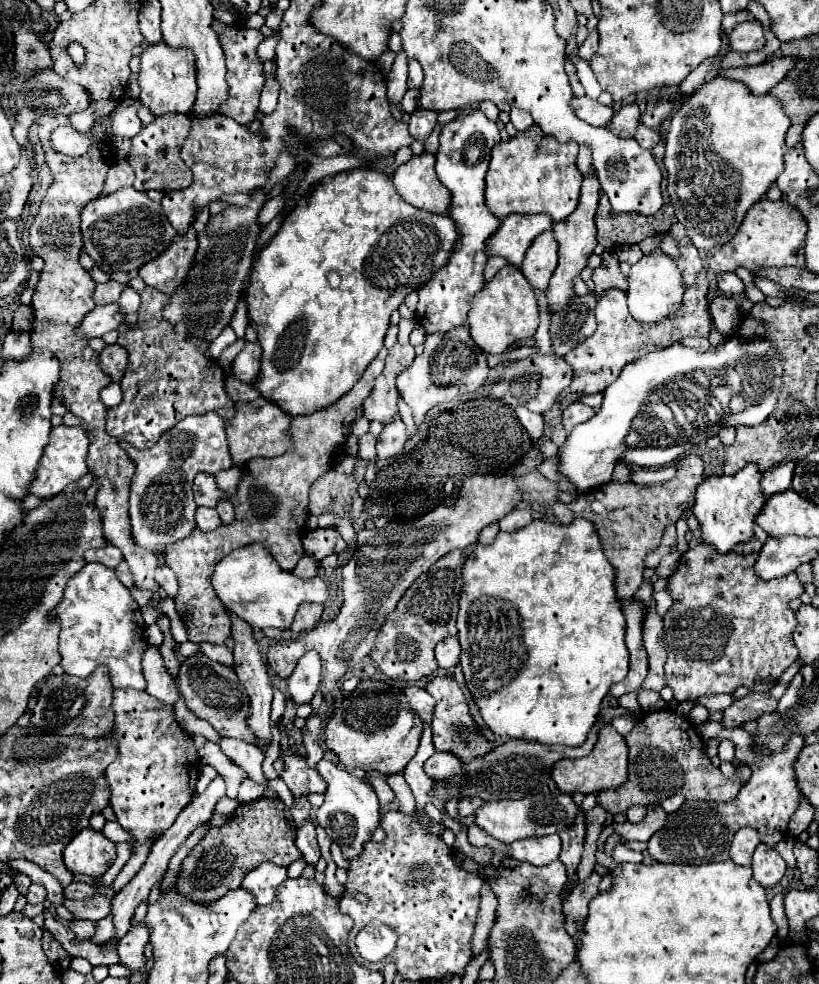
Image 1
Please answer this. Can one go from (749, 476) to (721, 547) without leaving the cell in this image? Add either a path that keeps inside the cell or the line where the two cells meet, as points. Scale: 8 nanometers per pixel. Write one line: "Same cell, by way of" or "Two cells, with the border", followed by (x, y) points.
Same cell, by way of (734, 494)

